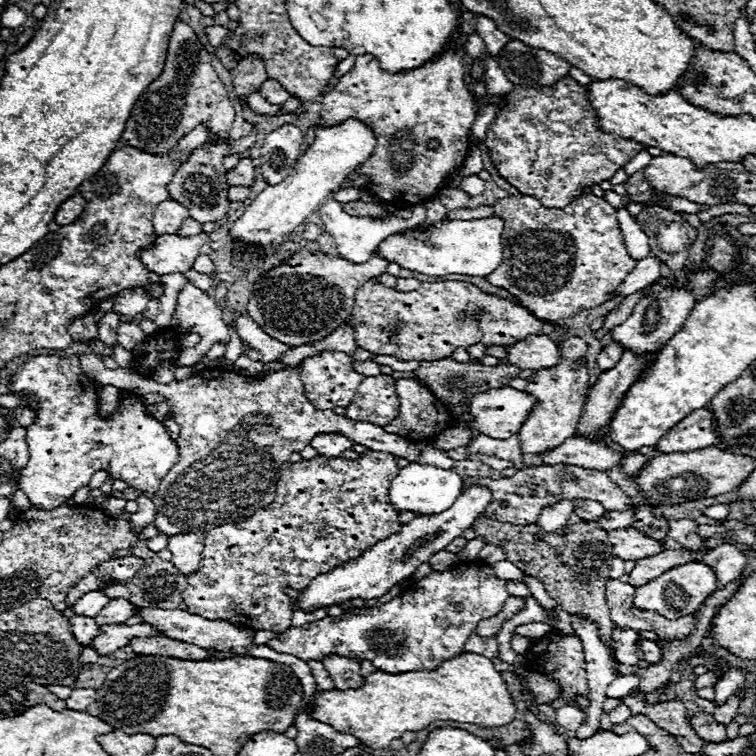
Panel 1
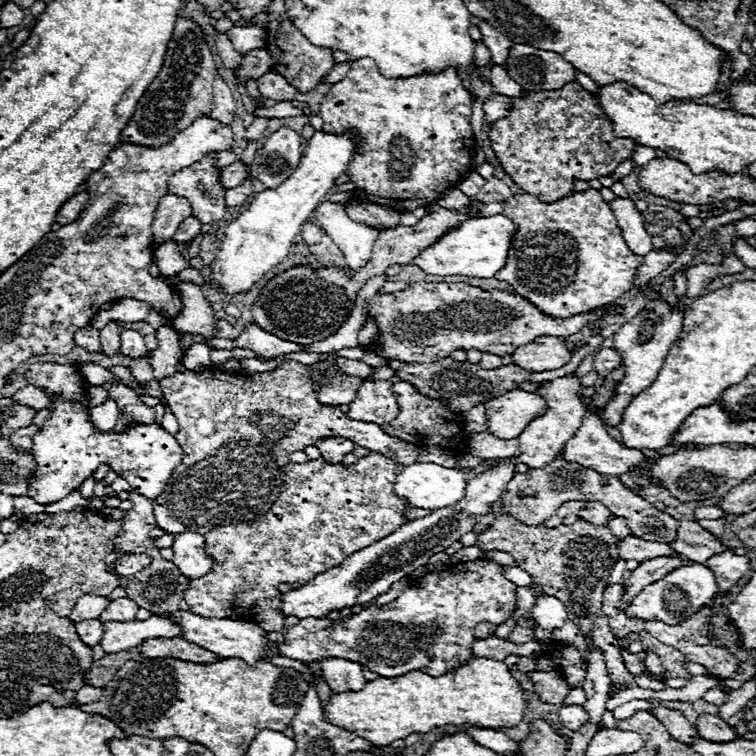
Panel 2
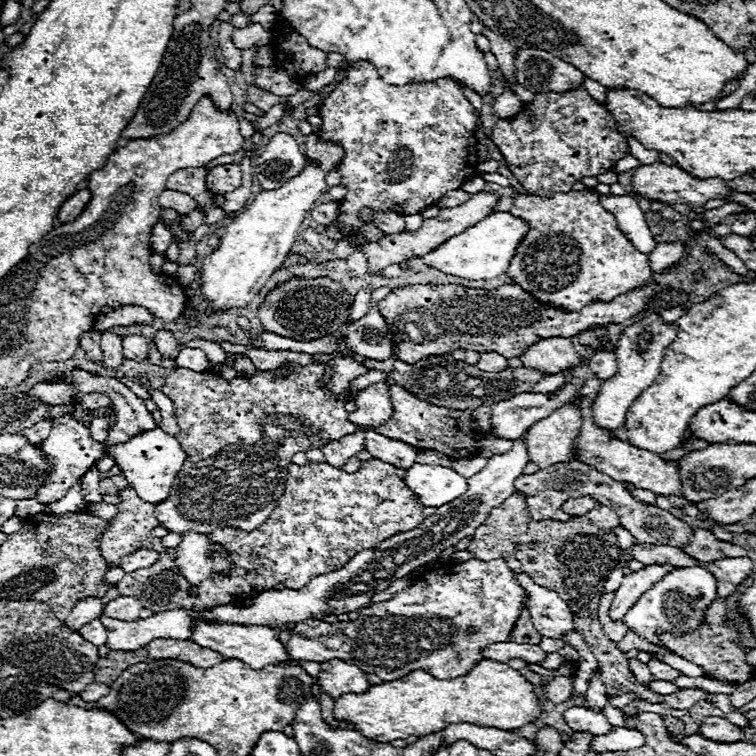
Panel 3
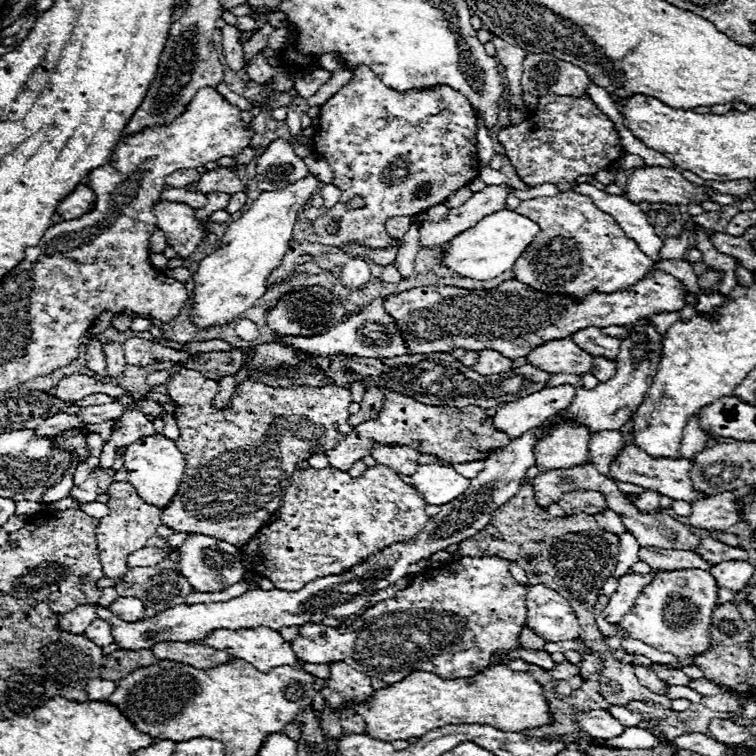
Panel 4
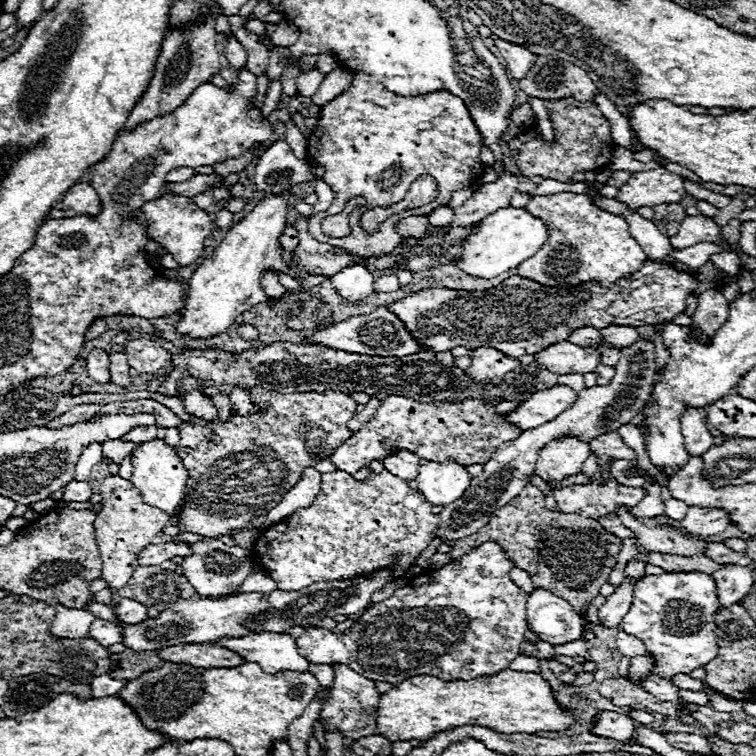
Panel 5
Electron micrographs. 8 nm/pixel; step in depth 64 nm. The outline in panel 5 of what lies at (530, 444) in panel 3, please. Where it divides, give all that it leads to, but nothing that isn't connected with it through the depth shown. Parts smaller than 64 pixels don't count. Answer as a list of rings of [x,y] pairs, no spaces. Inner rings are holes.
[[[574,436],[570,438],[558,438],[552,440],[546,448],[542,448],[538,462],[536,462],[536,474],[540,478],[564,478],[566,474],[578,474],[582,470],[582,464],[590,456],[588,442],[582,442]]]

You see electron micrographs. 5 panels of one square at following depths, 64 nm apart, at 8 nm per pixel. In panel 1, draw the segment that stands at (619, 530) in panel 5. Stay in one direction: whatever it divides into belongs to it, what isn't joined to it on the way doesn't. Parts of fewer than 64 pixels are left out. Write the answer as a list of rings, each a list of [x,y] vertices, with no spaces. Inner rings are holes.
[[[572,500],[574,504],[574,514],[578,514],[582,520],[598,520],[600,516],[604,516],[606,508],[594,500]]]

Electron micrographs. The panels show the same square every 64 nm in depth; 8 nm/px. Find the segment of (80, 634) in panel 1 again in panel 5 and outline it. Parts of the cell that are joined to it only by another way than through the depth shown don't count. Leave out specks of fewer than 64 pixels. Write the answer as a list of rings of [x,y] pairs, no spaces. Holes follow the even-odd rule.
[[[96,618],[94,624],[90,626],[90,632],[88,632],[90,638],[98,640],[98,644],[102,644],[104,648],[116,644],[116,642],[122,642],[122,636],[120,636],[120,628],[108,620],[100,620]]]

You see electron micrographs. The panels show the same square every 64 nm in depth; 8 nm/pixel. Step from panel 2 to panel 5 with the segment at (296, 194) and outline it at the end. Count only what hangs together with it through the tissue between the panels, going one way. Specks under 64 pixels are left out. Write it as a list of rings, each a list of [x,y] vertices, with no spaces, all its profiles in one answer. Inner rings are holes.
[[[284,192],[282,196],[266,194],[252,208],[252,212],[248,212],[238,224],[228,230],[228,234],[222,238],[222,244],[208,258],[202,260],[202,264],[188,280],[184,314],[178,322],[180,334],[190,334],[192,338],[208,338],[230,328],[230,324],[234,324],[242,312],[266,300],[260,278],[268,270],[275,269],[301,281],[301,276],[293,273],[285,264],[278,240],[288,226],[290,204],[290,192]]]

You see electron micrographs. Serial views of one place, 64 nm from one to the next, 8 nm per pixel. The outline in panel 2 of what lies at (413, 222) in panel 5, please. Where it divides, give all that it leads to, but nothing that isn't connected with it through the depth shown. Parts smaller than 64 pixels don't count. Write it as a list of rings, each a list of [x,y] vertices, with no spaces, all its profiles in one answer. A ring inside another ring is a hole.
[[[356,202],[356,204],[346,204],[346,214],[352,220],[358,222],[366,222],[370,226],[378,226],[378,228],[398,228],[400,220],[398,220],[398,212],[390,210],[390,208],[382,208],[378,204],[370,204],[370,202]]]

